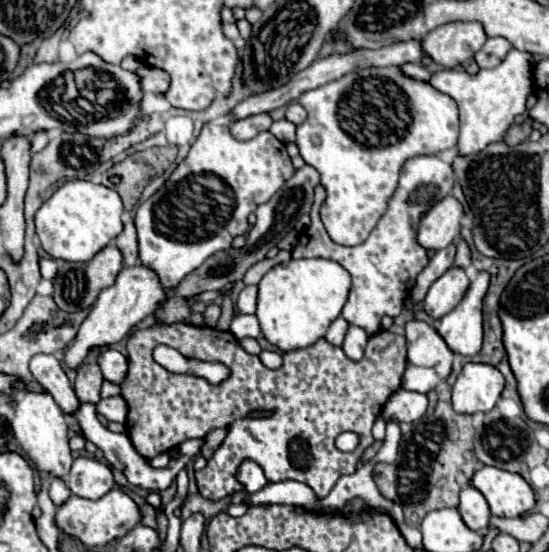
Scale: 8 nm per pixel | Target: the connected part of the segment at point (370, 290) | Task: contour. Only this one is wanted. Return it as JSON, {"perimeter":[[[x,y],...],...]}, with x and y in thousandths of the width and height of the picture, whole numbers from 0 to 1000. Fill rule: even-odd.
{"perimeter":[[[796,281],[781,284],[752,284],[745,288],[730,306],[730,324],[719,353],[709,364],[705,386],[690,397],[687,411],[676,418],[676,426],[650,447],[621,447],[607,451],[607,440],[596,437],[592,411],[581,397],[581,375],[592,364],[592,342],[581,335],[574,342],[574,368],[566,379],[566,408],[545,429],[541,447],[534,451],[534,469],[548,466],[588,466],[607,469],[617,480],[625,480],[639,495],[639,527],[632,538],[632,549],[621,563],[621,571],[658,596],[665,596],[668,607],[683,607],[694,589],[698,571],[727,571],[734,560],[734,545],[749,520],[756,516],[756,502],[770,491],[770,484],[781,476],[778,455],[756,437],[760,408],[767,389],[818,353],[825,339],[825,306],[818,295],[803,292]],[[745,509],[745,520],[741,520]]]}

